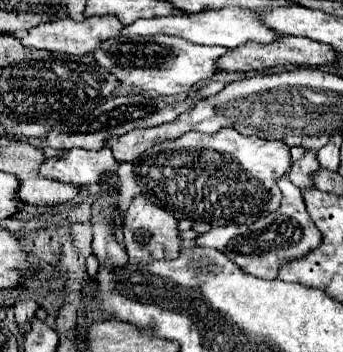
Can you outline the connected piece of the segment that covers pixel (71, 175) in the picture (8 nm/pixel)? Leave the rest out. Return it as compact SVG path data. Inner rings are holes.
M71 148L65 150L61 158L51 158L41 164L41 176L61 180L73 186L95 186L99 184L101 174L107 174L109 170L117 172L119 162L113 158L109 148L101 150L83 150L83 148Z

